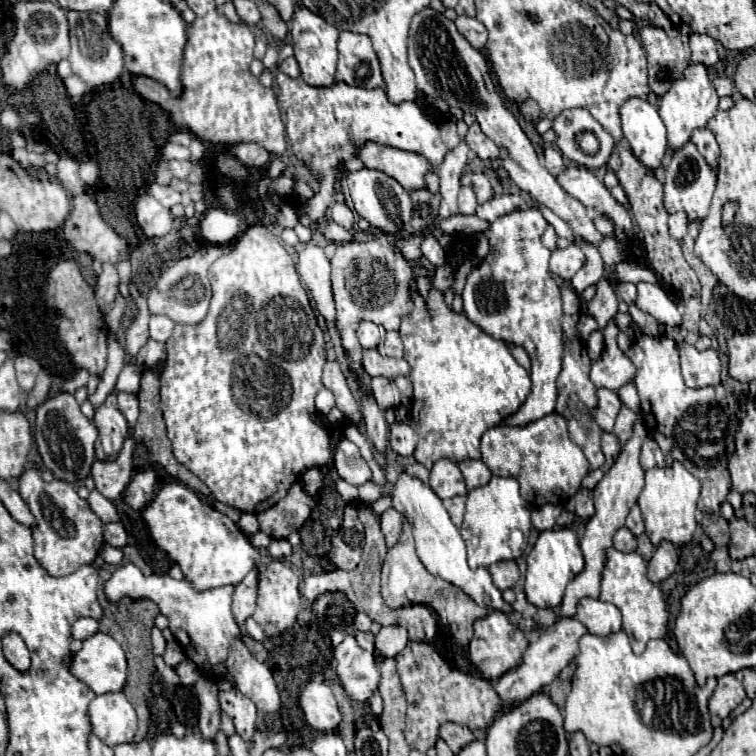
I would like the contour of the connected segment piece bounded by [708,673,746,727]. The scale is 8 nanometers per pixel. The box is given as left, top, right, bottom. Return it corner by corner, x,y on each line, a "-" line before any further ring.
730,673
718,679
718,685
712,693
712,699
708,701
708,709
710,709
710,721
712,727
718,727
722,723
722,719
728,717
728,713
742,703
742,699
746,697
742,683

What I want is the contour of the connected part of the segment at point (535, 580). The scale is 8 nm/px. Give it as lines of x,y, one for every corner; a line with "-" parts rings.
556,527
556,529
542,531
526,561
528,561
528,571
526,571
526,581
524,581
526,599
536,607
550,607
550,609
562,603
566,585
584,567
584,557
582,557
576,533
568,527

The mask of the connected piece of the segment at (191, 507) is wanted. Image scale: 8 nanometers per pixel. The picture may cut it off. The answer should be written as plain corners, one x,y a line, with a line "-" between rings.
166,483
144,509
144,513
154,543
164,549
174,563
180,565
184,579
196,591
238,585
260,559
260,551
252,547
240,527
224,513
204,503
184,483

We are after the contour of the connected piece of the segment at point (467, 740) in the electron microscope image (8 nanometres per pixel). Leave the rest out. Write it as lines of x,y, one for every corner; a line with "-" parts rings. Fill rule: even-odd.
444,723
440,727
440,737
448,743
448,747
454,753
462,751
466,745
470,745
476,739
476,735
468,727
462,727
462,725
456,725
456,723

